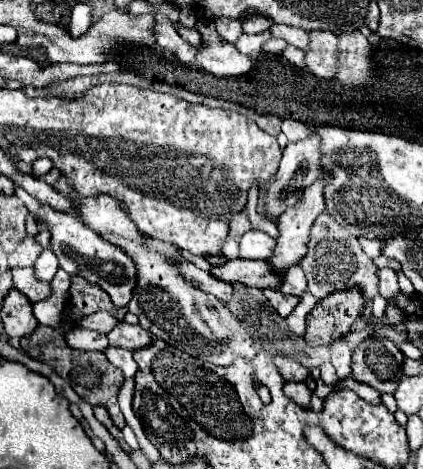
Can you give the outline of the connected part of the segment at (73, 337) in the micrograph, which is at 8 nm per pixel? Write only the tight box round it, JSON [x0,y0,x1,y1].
[64,328,108,350]

